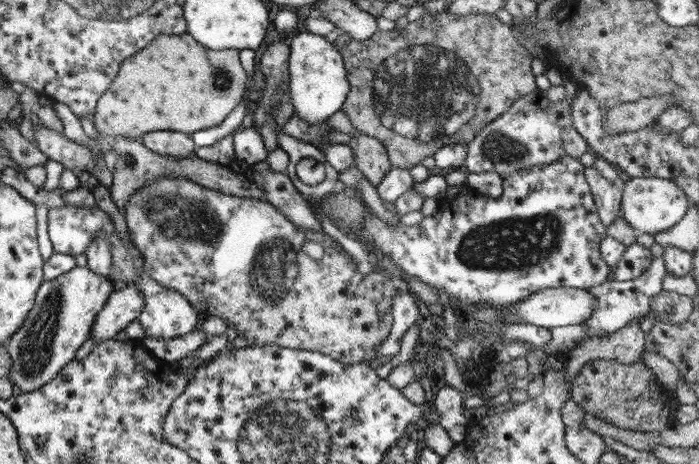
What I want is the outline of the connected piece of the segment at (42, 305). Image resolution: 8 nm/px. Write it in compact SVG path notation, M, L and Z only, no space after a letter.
M74 267L66 274L43 281L35 293L35 302L23 323L4 344L11 360L6 378L15 393L35 392L71 362L79 346L85 342L95 315L115 290L109 277L92 274L86 267Z

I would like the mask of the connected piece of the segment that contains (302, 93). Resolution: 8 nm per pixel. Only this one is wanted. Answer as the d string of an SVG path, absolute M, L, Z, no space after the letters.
M300 29L288 44L287 72L288 100L299 120L303 120L305 124L317 124L340 110L347 96L349 84L343 60L334 43L325 40L324 36Z

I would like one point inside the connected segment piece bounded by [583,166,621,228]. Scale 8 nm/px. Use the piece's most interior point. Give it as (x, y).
(606, 195)

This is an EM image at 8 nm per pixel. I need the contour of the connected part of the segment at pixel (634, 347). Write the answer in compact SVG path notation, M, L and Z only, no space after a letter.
M633 320L631 324L619 328L610 337L592 339L583 342L566 354L564 362L565 372L569 378L574 378L586 361L593 359L611 359L621 364L635 364L642 362L641 353L644 352L644 334L640 328L640 321Z

